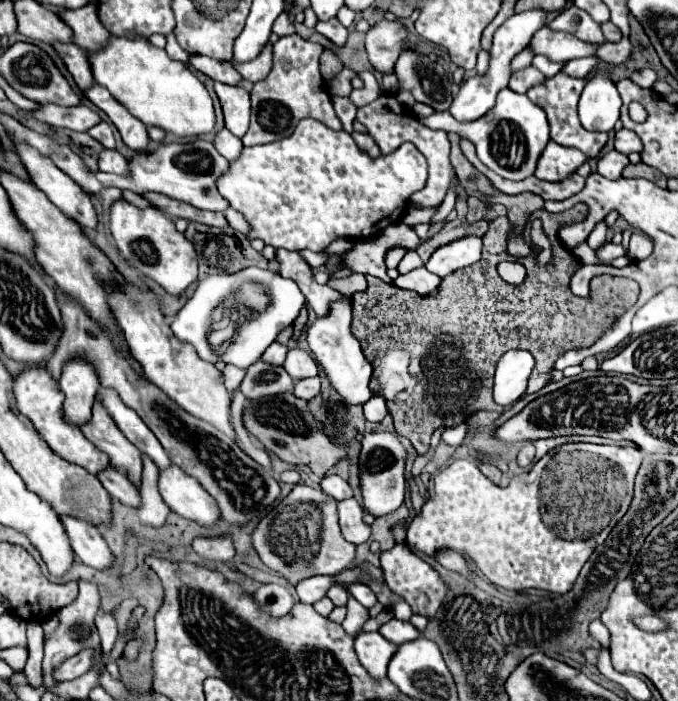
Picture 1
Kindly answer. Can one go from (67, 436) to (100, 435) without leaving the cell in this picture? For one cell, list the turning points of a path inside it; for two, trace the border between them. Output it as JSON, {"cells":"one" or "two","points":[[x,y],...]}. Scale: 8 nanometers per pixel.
{"cells":"two","points":[[81,428],[83,435],[91,443],[94,443],[98,450],[104,451],[104,454],[108,455],[112,467]]}

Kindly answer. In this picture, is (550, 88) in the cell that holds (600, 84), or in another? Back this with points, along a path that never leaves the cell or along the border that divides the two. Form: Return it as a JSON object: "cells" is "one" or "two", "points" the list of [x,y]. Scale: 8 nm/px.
{"cells":"two","points":[[588,79],[588,83],[585,85],[585,88],[583,89],[583,92],[581,93],[579,99],[579,121],[587,131],[607,134]]}

